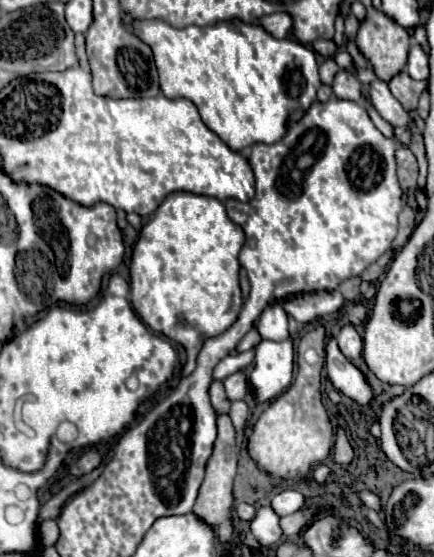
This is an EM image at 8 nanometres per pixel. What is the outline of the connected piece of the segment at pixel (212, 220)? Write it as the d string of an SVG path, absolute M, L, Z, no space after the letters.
M171 193L153 219L141 229L139 241L135 243L131 257L131 303L145 325L153 331L163 333L167 339L181 343L187 349L187 361L193 363L203 341L221 335L229 329L243 305L239 289L239 249L245 241L245 233L235 225L219 199L193 195L193 193Z

